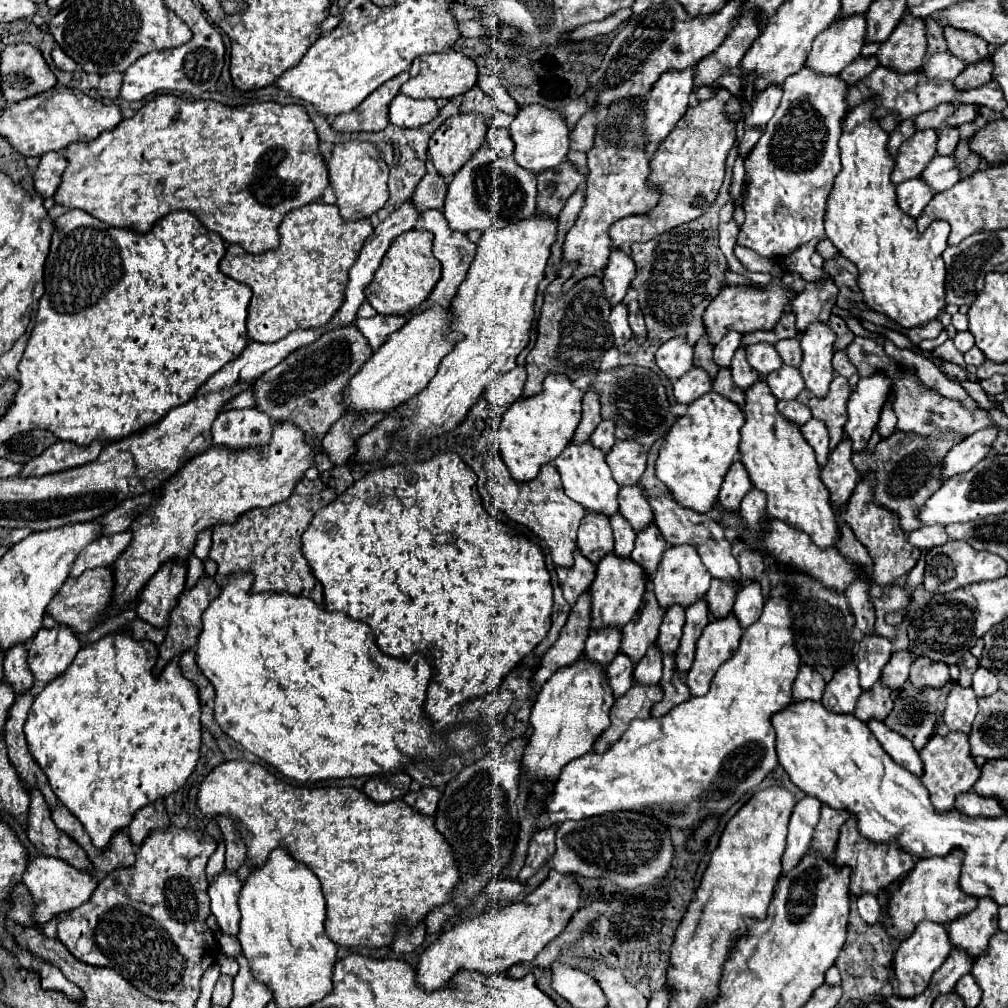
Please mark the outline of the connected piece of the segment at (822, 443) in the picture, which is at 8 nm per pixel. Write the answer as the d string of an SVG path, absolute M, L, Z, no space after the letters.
M811 418L805 426L801 426L801 434L811 444L811 448L815 450L817 464L819 466L825 466L827 456L829 456L829 436L827 436L827 428L823 428L823 424L819 424L819 420Z

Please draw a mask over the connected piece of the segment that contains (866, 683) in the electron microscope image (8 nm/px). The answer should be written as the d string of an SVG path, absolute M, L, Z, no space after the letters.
M865 636L859 642L857 670L863 690L871 690L873 684L881 678L881 670L889 662L891 654L893 654L893 644L887 638Z

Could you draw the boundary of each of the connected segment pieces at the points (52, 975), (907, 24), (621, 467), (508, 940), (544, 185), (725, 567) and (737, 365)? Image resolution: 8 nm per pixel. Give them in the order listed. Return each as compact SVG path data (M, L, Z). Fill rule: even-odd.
M43 962L39 968L39 976L41 976L41 988L43 990L59 990L65 996L69 996L71 1000L79 1000L81 992L79 988L75 988L75 984L71 984L55 966Z
M907 16L899 22L893 34L881 44L875 58L879 66L891 68L899 74L907 74L923 66L925 52L927 52L925 24L923 20Z
M633 440L615 442L613 450L605 458L619 486L639 484L639 478L645 472L645 460L647 452L643 450L643 446L635 444Z
M549 872L549 878L537 888L533 890L529 896L525 896L525 900L517 902L517 904L509 904L497 912L487 912L481 916L475 916L471 920L459 922L453 930L443 932L419 958L419 964L415 968L415 982L419 984L419 988L423 988L425 992L435 992L435 990L443 990L451 984L451 978L459 972L459 970L479 970L485 974L505 974L513 964L519 962L531 962L553 938L557 938L565 926L569 924L571 916L577 912L579 908L579 894L581 888L577 886L577 882L573 880L571 874L563 876L559 872Z
M567 160L559 164L559 168L541 172L537 176L537 212L541 216L557 218L567 198L579 188L583 180L583 174L579 174L577 168Z
M647 496L649 506L653 508L655 514L655 524L667 544L679 546L679 544L691 544L705 568L711 572L711 578L719 578L731 586L741 586L741 572L739 564L731 554L731 544L725 540L725 528L719 524L715 516L709 514L697 514L697 512L687 512L687 508L679 508L669 496Z
M741 346L737 350L737 354L733 356L733 362L731 362L731 376L733 376L733 382L737 384L737 388L741 388L743 392L747 392L761 376L759 372L755 372L747 360L745 360L745 346Z

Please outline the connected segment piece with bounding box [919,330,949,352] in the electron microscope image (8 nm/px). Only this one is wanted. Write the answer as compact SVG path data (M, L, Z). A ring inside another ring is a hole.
M943 330L937 338L932 340L923 340L923 342L919 342L919 348L924 351L932 352L936 347L942 345L948 338L949 337L946 330Z

